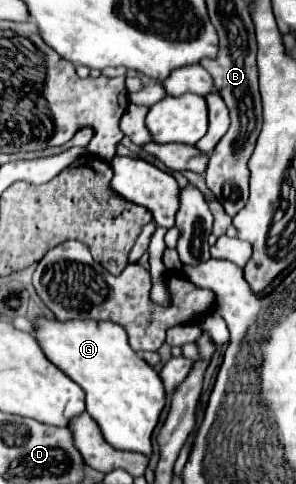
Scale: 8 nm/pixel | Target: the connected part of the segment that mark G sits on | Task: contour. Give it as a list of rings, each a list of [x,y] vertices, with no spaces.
[[[37,320],[37,340],[45,352],[45,356],[61,368],[73,382],[77,382],[87,398],[87,412],[93,416],[93,420],[99,424],[103,438],[111,444],[117,446],[117,450],[129,450],[129,452],[139,452],[145,456],[153,454],[151,446],[151,434],[155,430],[155,424],[159,422],[161,410],[165,408],[165,384],[161,382],[159,372],[149,366],[141,354],[137,354],[127,340],[125,330],[109,320],[95,322],[95,320]]]

